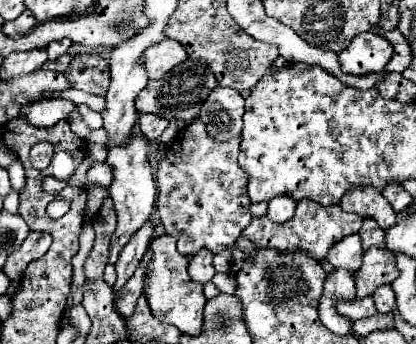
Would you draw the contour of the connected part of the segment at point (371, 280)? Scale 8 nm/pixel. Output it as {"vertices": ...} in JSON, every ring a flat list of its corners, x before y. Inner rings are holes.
{"vertices":[[371,247,363,255,363,265,355,271,355,287,357,297,369,297,373,291,385,283,393,283,399,277,399,269,395,265,395,253,389,249]]}

